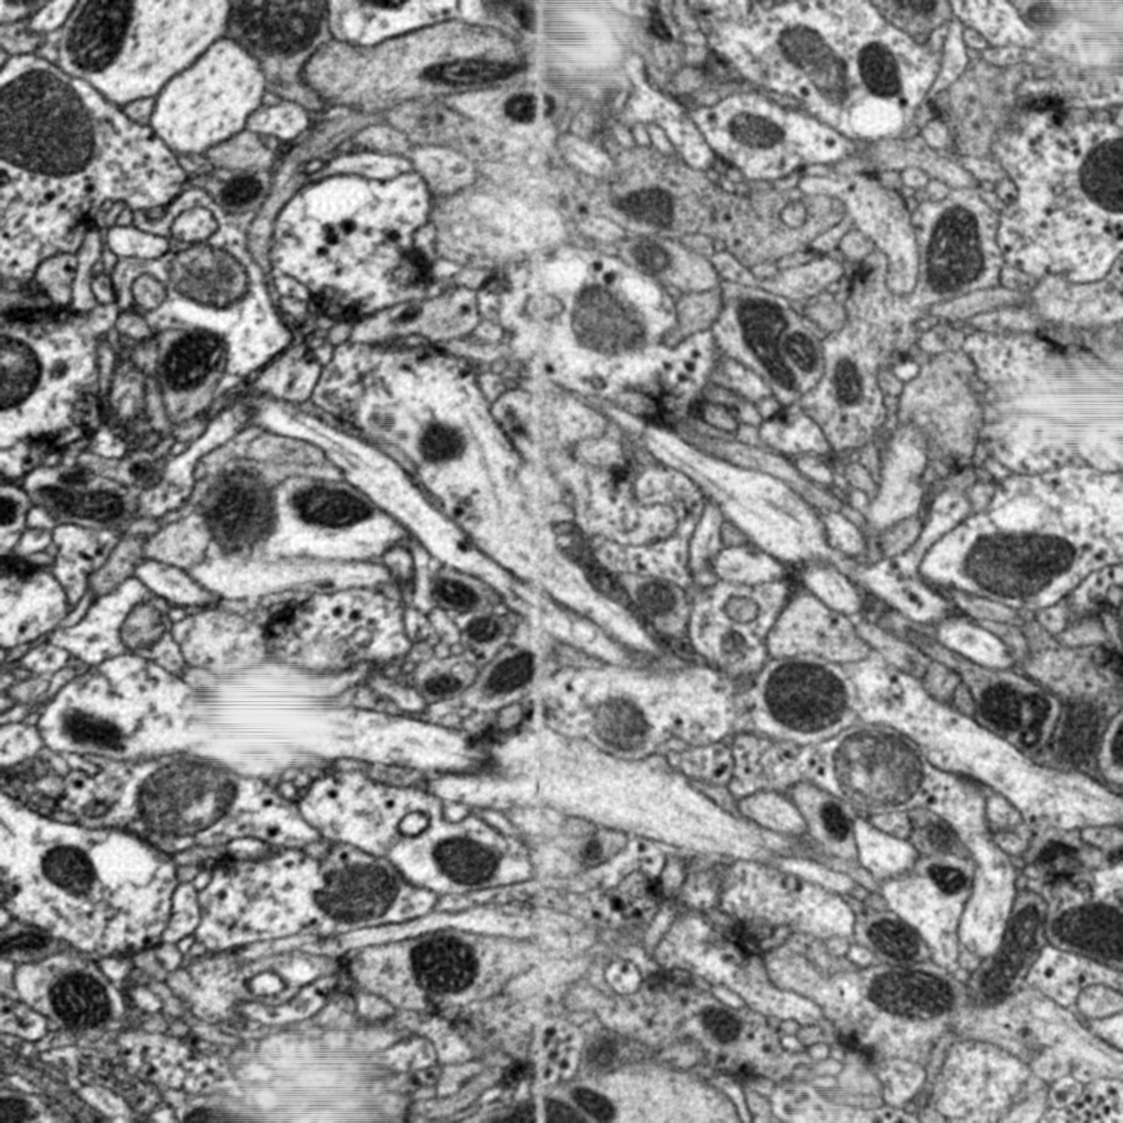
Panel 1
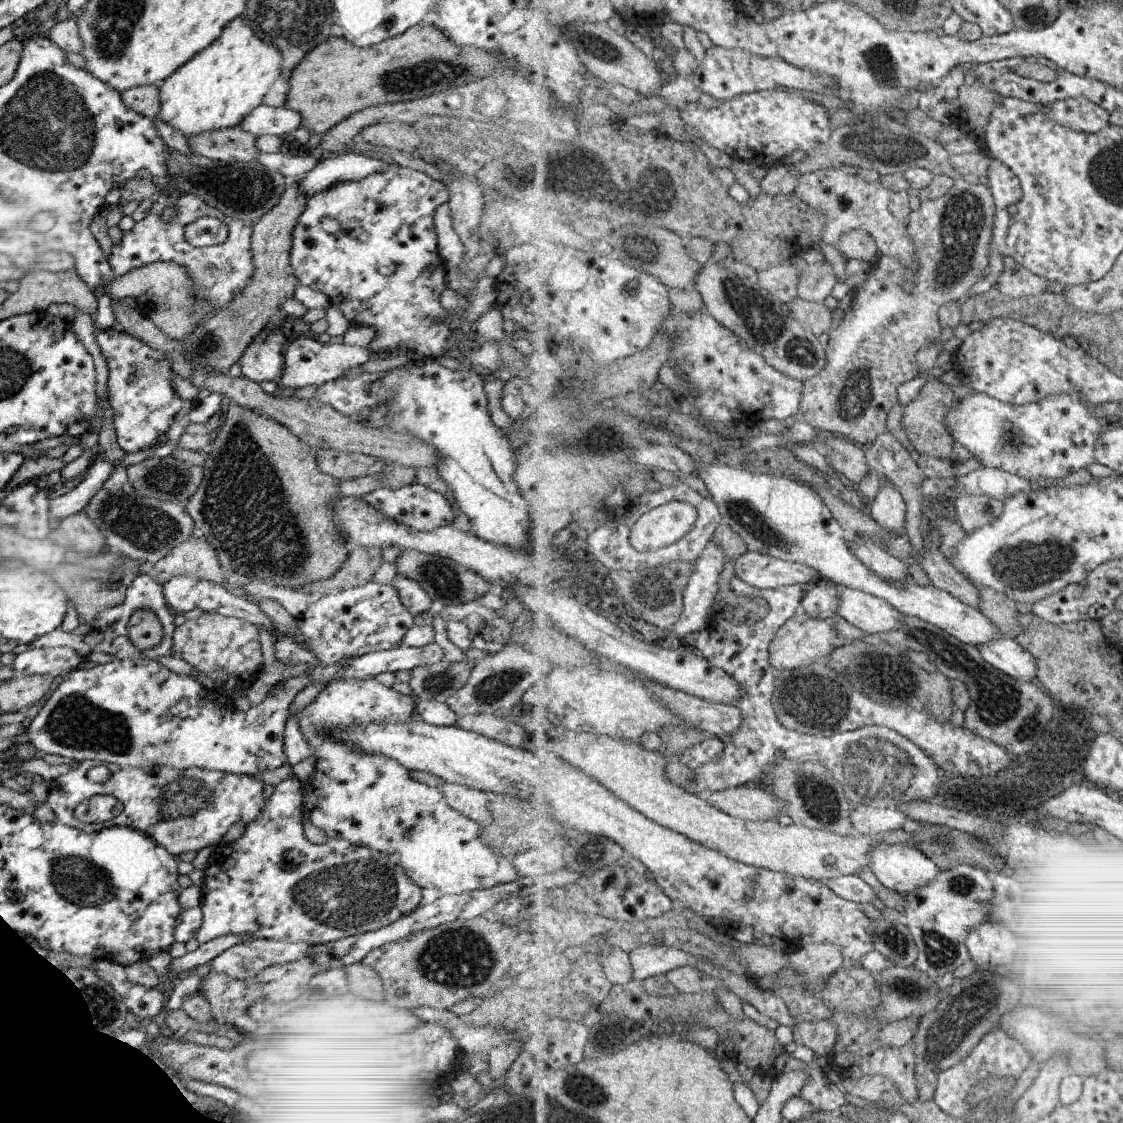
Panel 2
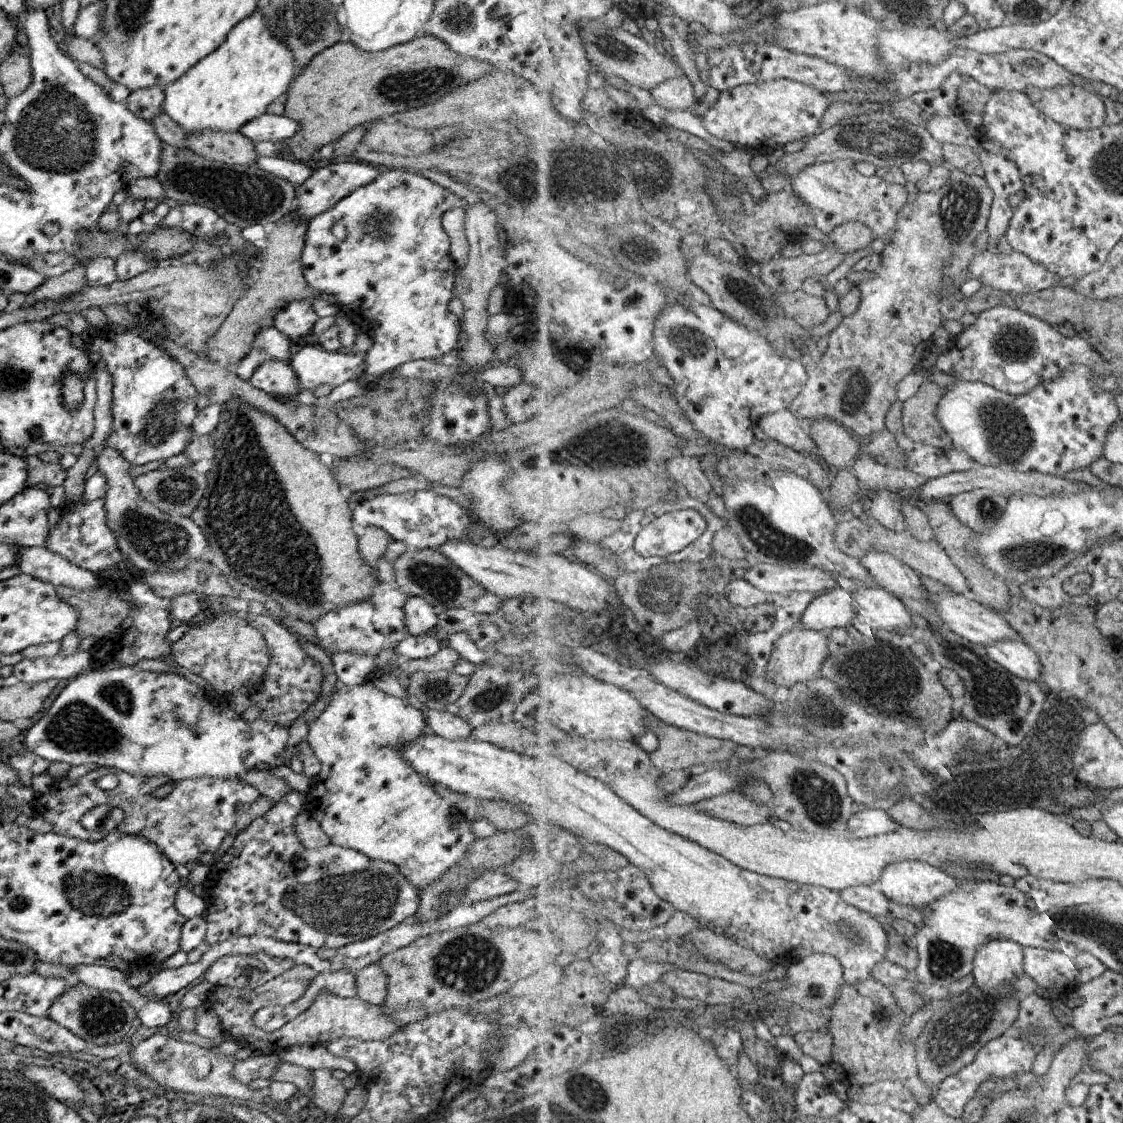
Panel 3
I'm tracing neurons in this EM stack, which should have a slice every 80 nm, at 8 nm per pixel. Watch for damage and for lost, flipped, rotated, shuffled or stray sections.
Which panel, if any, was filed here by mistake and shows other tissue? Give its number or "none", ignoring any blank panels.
none

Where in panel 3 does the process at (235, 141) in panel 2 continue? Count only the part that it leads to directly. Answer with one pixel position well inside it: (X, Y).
(223, 147)

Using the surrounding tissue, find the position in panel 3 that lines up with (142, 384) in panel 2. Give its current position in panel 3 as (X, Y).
(146, 391)

